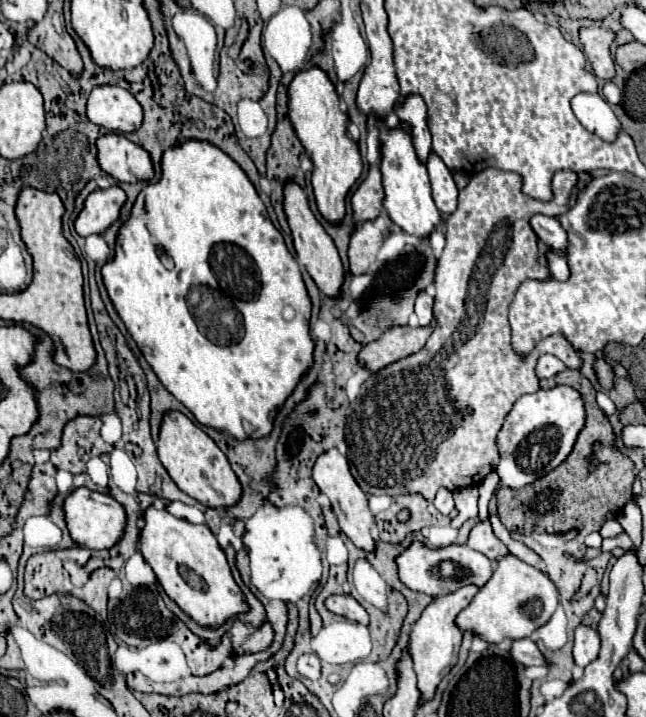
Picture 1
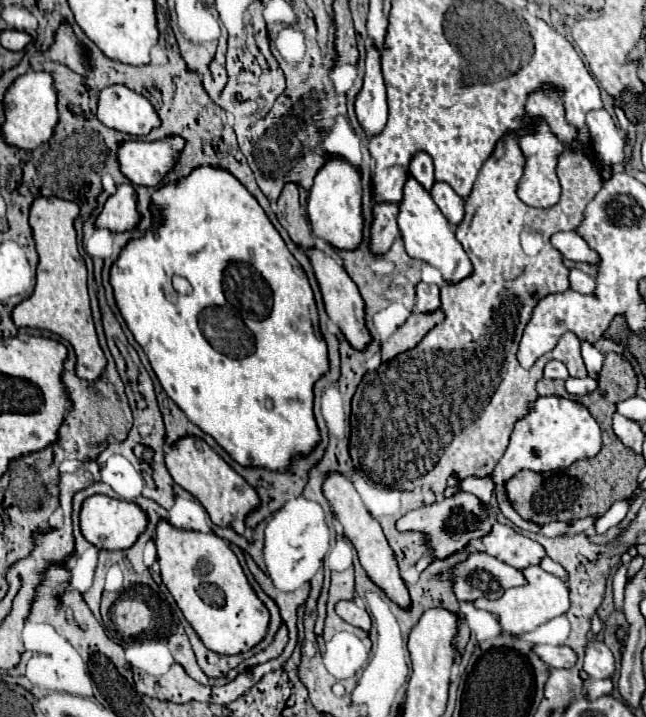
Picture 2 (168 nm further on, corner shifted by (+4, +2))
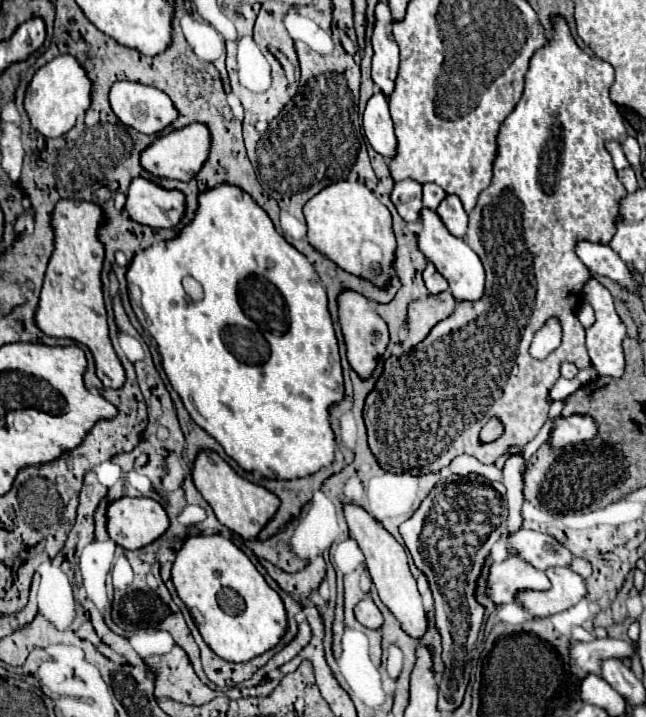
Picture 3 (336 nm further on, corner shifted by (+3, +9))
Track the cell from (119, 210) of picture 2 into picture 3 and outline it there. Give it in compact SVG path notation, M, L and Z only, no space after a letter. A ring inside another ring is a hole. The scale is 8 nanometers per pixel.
M134 178L126 196L130 220L152 228L174 228L184 214L182 192L164 190L146 178Z

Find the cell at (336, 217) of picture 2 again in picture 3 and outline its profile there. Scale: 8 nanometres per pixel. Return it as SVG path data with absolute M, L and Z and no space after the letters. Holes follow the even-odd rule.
M364 182L328 184L306 202L304 216L308 222L308 242L318 252L334 260L346 272L368 278L374 284L384 284L388 280L396 248L392 218L388 208L374 198Z

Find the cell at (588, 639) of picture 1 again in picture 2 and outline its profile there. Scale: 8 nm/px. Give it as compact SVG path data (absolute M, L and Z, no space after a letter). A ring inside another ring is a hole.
M589 641L583 669L595 679L611 679L615 675L615 659L609 647L601 641Z

